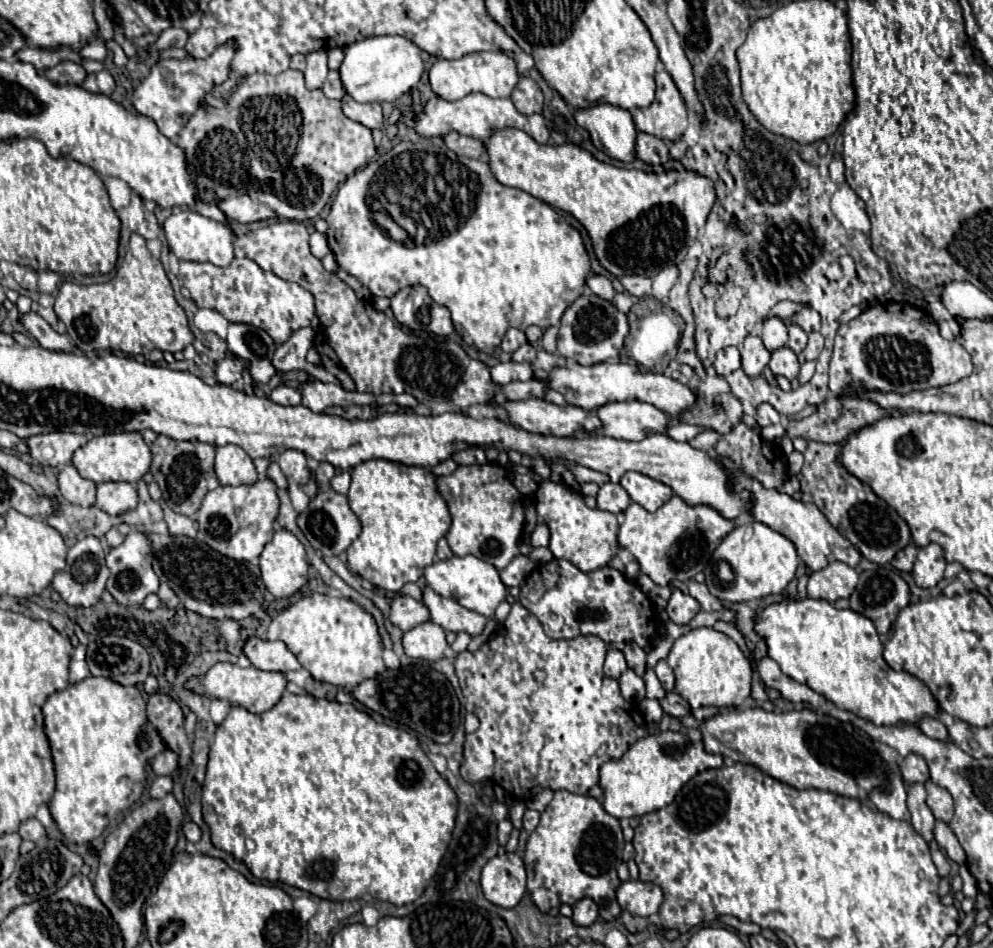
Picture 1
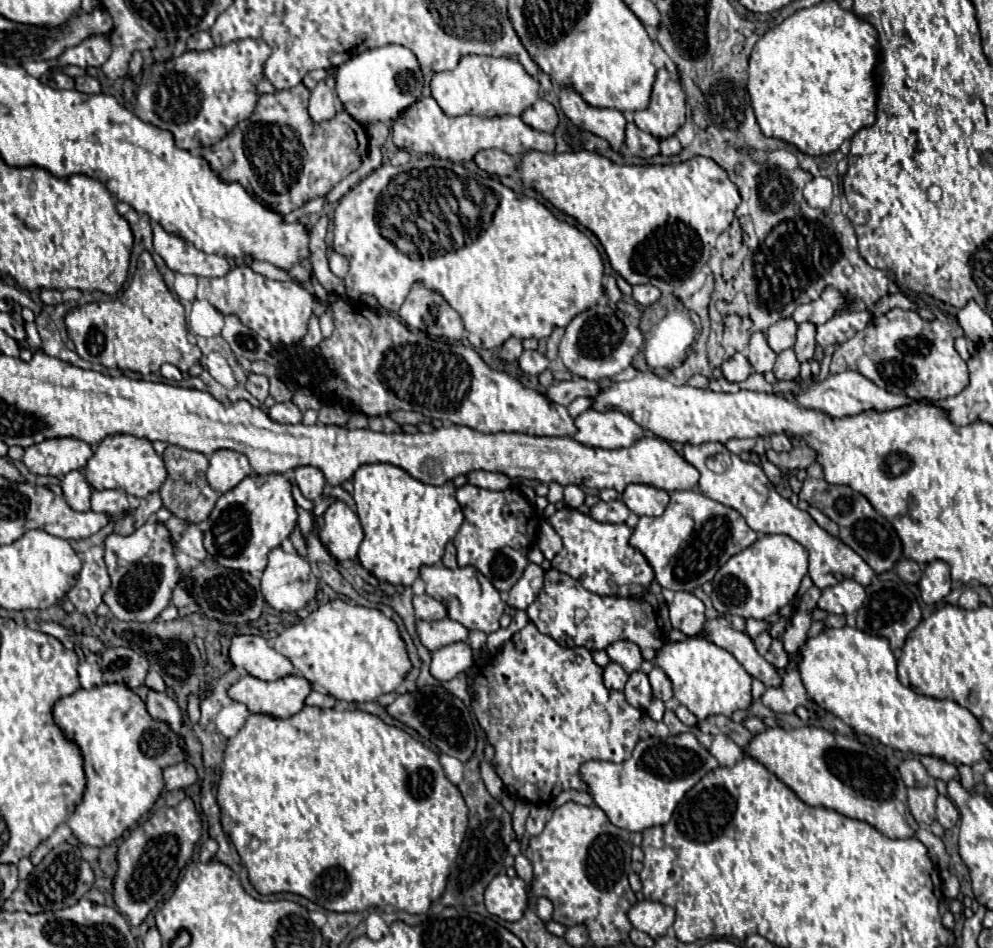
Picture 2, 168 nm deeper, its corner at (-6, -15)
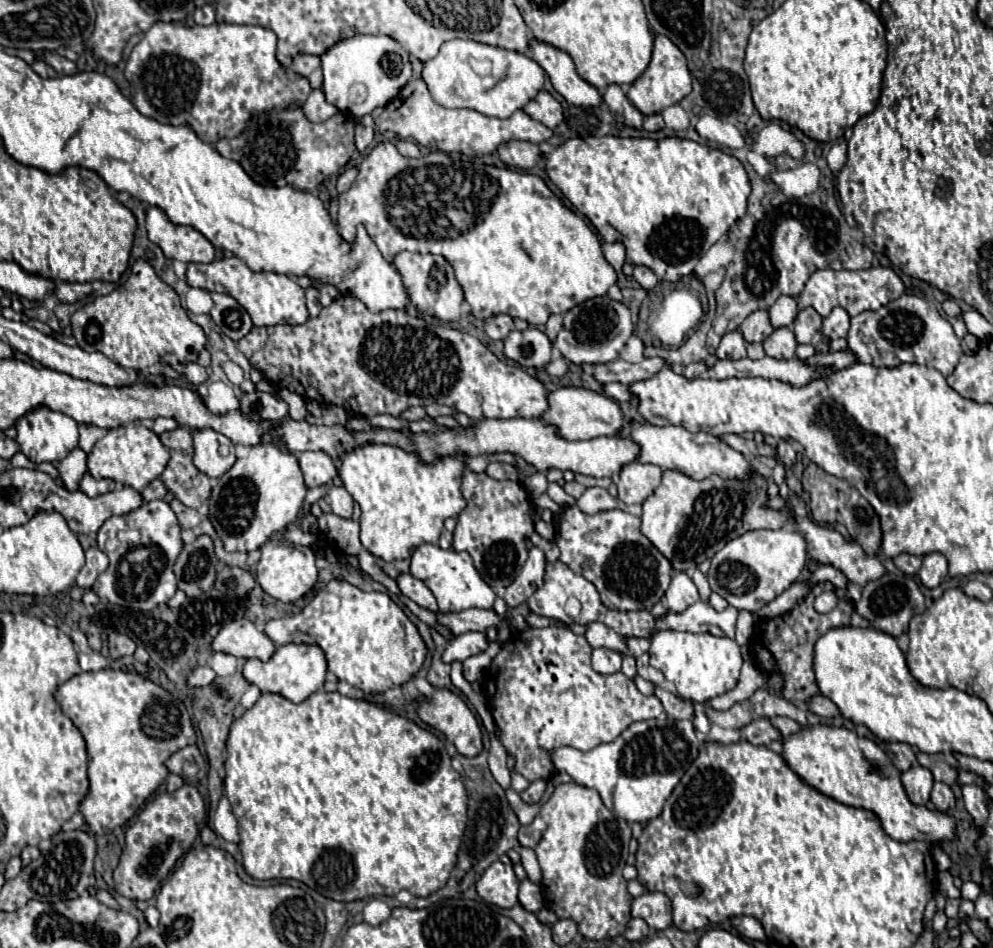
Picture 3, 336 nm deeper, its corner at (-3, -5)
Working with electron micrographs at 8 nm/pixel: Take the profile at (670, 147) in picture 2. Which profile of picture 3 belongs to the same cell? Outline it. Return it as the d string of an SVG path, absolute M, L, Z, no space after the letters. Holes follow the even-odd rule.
M649 115L643 121L643 129L645 131L661 131L663 127L665 127L665 121L663 121L661 115Z

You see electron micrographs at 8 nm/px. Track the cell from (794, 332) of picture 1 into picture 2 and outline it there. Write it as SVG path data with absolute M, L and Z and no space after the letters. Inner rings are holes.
M800 323L798 325L798 339L794 343L794 351L798 361L808 361L814 357L814 349L816 349L816 325L814 323Z

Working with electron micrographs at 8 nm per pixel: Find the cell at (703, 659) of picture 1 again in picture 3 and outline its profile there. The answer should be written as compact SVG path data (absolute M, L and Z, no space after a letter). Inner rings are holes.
M657 631L651 637L649 647L651 665L659 669L667 681L675 683L677 693L683 699L697 703L707 703L731 691L739 681L739 671L743 665L739 645L727 637L715 637L711 633L681 633L681 631Z

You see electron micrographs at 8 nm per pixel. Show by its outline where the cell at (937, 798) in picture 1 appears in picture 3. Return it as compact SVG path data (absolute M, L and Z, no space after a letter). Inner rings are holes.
M935 783L935 785L933 785L931 801L933 801L933 805L937 807L937 811L947 813L947 811L955 809L955 795L953 795L953 791L949 789L949 785L945 785L945 783Z

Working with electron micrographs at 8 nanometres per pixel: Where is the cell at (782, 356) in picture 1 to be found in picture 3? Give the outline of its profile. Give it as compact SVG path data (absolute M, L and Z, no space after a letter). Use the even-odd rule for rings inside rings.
M775 329L763 343L765 347L765 355L773 357L773 359L793 359L795 357L795 335L793 331L785 329Z

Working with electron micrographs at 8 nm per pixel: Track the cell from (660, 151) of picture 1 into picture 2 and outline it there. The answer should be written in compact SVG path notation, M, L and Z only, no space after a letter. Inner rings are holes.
M628 121L628 125L626 125L626 141L624 143L626 143L628 151L636 157L648 159L648 157L660 153L658 139L646 131L640 131L632 121Z

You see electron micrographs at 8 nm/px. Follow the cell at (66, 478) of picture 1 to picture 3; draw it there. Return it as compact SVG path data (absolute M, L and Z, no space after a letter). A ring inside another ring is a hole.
M73 449L61 463L59 463L59 475L65 483L67 491L77 491L83 475L87 473L87 455L83 449Z

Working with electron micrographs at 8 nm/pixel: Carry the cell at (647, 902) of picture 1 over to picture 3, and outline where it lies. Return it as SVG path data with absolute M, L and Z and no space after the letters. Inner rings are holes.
M643 893L633 899L631 915L641 917L655 931L667 929L671 925L671 901L665 893Z

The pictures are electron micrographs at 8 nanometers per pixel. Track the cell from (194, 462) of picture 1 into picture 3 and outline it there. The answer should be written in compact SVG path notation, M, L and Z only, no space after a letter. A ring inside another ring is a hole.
M185 429L167 431L161 443L169 449L171 459L161 475L163 485L183 505L199 509L211 495L211 479L193 465L193 439Z

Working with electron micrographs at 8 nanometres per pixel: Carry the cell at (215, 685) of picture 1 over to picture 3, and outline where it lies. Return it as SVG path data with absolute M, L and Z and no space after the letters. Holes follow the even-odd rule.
M283 645L267 663L249 659L243 667L243 677L249 683L257 685L261 693L277 693L293 703L301 703L311 693L323 689L325 673L327 673L327 661L317 645Z

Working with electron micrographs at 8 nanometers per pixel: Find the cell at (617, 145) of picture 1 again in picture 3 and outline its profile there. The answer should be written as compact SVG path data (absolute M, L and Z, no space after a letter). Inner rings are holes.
M535 39L531 41L531 45L533 45L533 59L545 69L553 89L561 93L569 105L599 107L603 103L601 93L577 75L575 63L565 51L559 51Z

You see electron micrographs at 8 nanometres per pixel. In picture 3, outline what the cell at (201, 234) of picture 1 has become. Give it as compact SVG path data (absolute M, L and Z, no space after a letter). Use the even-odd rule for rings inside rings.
M159 207L147 211L149 241L159 245L163 255L183 263L211 263L215 261L213 245L193 227L175 227Z

